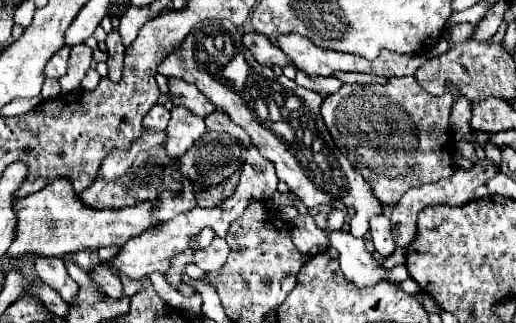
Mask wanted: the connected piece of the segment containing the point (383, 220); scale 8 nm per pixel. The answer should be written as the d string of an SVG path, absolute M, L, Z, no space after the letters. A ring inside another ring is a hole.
M379 214L379 216L373 216L369 224L371 224L371 240L375 244L375 250L381 256L391 254L397 246L395 246L393 238L391 238L391 222L389 222L389 218Z

